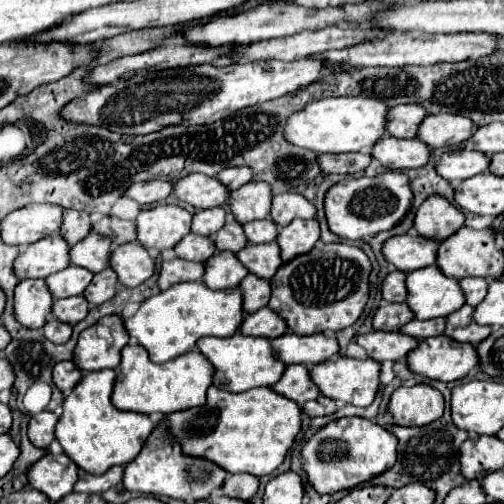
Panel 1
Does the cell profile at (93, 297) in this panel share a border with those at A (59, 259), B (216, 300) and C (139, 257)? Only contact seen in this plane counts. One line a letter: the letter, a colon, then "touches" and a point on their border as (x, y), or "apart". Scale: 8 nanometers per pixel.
A: apart
B: apart
C: touches (115, 274)

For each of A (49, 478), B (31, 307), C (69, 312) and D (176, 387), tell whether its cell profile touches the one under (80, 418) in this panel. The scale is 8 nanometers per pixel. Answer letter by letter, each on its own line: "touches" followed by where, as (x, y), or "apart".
A: touches (71, 460)
B: apart
C: apart
D: touches (120, 408)

